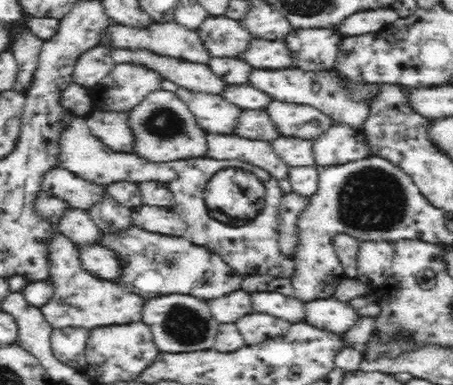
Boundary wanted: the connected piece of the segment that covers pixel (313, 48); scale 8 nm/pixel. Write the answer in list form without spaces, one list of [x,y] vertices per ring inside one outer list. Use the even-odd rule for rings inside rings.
[[[314,27],[298,29],[289,33],[284,39],[293,50],[295,65],[306,70],[335,69],[339,45],[343,41],[333,28]]]

